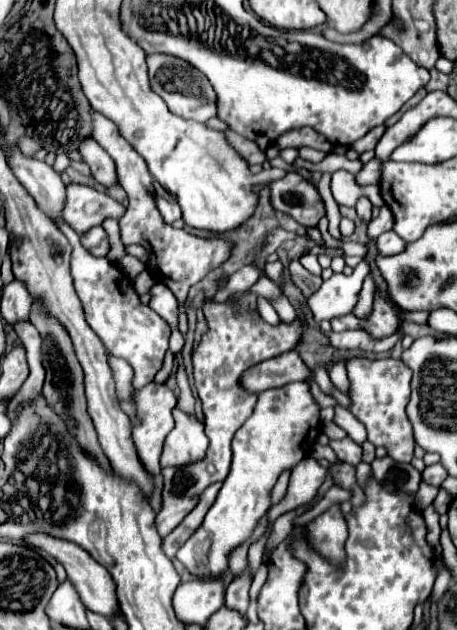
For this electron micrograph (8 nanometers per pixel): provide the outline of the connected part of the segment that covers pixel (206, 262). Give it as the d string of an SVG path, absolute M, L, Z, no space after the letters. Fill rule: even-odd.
M94 111L94 133L92 137L100 143L102 149L106 149L106 153L114 159L116 169L118 169L118 181L124 187L124 191L128 193L128 209L120 219L120 237L124 245L130 243L138 243L142 247L146 247L148 253L148 271L160 281L164 283L178 299L178 329L182 335L188 333L188 319L186 319L186 297L188 291L194 283L198 283L204 275L208 275L214 267L218 267L222 261L226 261L226 257L230 255L230 245L218 239L200 239L194 237L190 233L186 233L184 229L174 229L172 225L166 225L156 201L154 201L154 185L152 185L152 175L146 167L146 161L134 151L134 147L120 135L118 127L102 117L100 113Z

